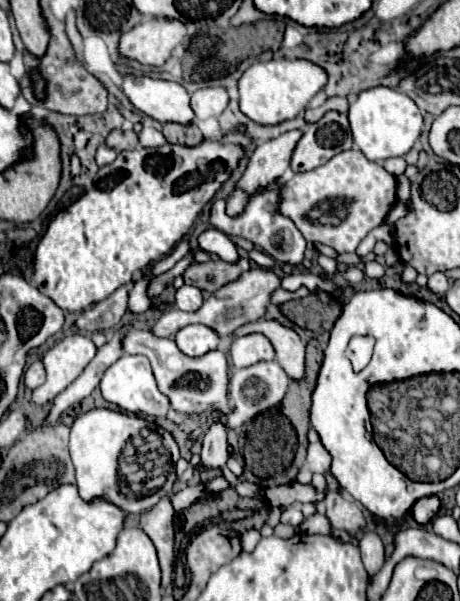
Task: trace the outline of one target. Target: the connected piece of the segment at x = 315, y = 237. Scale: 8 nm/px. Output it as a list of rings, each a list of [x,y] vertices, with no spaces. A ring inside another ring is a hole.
[[[357,146],[333,156],[327,164],[323,164],[311,172],[295,174],[291,180],[287,180],[283,184],[283,190],[281,190],[281,212],[295,222],[295,226],[301,230],[303,238],[307,242],[327,244],[337,254],[355,252],[357,246],[361,244],[361,240],[369,234],[369,230],[379,226],[395,204],[397,204],[395,176],[389,174],[381,162],[369,162]]]

